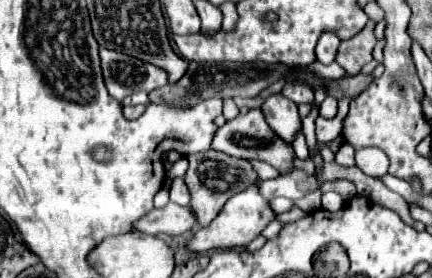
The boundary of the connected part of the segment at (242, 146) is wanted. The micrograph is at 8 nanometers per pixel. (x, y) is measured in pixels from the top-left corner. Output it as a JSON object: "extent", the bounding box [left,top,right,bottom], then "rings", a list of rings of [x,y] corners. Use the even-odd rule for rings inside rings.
{"extent":[213,108,297,174],"rings":[[[251,108],[245,116],[239,116],[231,122],[225,122],[221,128],[217,128],[217,134],[213,134],[213,150],[221,150],[231,156],[251,158],[251,160],[263,160],[279,170],[279,174],[287,174],[289,170],[295,170],[293,160],[297,158],[293,152],[293,146],[285,146],[285,142],[279,142],[279,138],[269,130],[269,124],[265,122],[265,116],[261,114],[261,108]]]}

